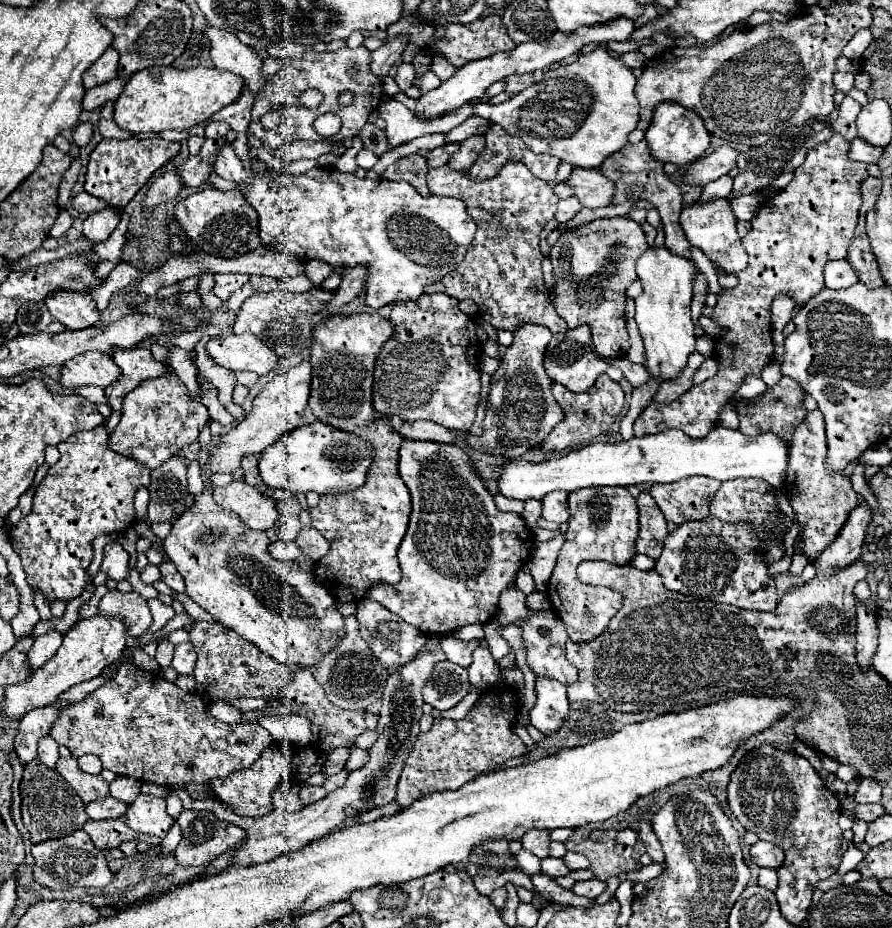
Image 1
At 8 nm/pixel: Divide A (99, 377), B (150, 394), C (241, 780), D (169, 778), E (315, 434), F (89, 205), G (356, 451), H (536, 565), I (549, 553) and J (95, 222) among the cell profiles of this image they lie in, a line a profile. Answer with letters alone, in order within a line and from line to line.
A
B
C
D
E G
F
H I
J

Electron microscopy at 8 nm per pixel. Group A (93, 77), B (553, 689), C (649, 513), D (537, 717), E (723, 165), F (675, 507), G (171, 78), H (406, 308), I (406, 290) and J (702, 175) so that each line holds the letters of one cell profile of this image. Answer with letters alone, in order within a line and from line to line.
A
B D
C
E J
F
G
H
I

